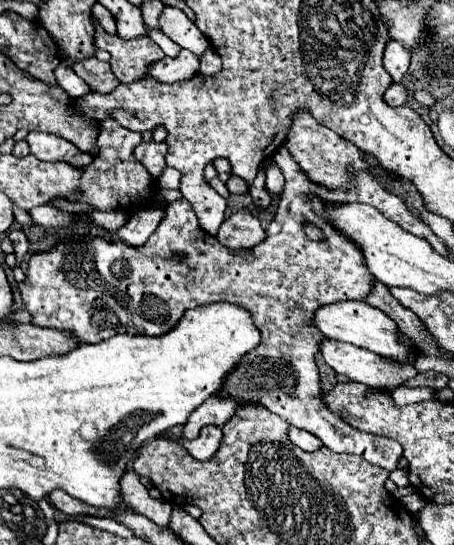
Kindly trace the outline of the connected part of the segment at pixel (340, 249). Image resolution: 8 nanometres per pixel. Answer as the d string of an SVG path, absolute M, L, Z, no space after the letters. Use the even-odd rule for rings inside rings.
M285 148L273 154L273 158L285 176L285 188L281 192L281 202L275 218L267 228L267 238L255 248L234 252L221 246L215 236L203 232L191 204L181 198L165 208L161 226L143 246L133 248L121 240L107 242L101 236L87 234L67 238L65 242L55 244L51 250L33 254L27 262L27 282L19 284L25 308L31 312L33 324L67 330L75 334L83 344L95 344L115 334L161 336L177 324L185 310L211 304L215 300L231 300L251 312L261 332L261 344L259 348L255 348L255 352L249 352L249 356L243 358L243 364L239 364L239 368L235 368L231 376L227 376L227 384L223 386L223 392L219 392L219 396L239 396L241 402L263 400L263 404L267 404L271 412L281 416L291 426L315 434L331 452L355 454L391 472L401 460L403 450L399 448L399 442L377 434L357 432L355 428L339 420L339 416L331 414L319 398L321 388L317 386L317 366L313 360L313 356L319 352L319 344L325 340L319 328L311 324L315 310L319 306L341 300L365 300L373 290L375 278L367 270L361 248L341 232L335 232L335 228L323 222L323 216L313 210L311 198L319 198L317 184L307 182L307 176L303 176L303 170L299 168L299 164L295 164L295 160L291 160L291 154ZM305 220L319 226L325 234L325 240L309 240L303 232Z

